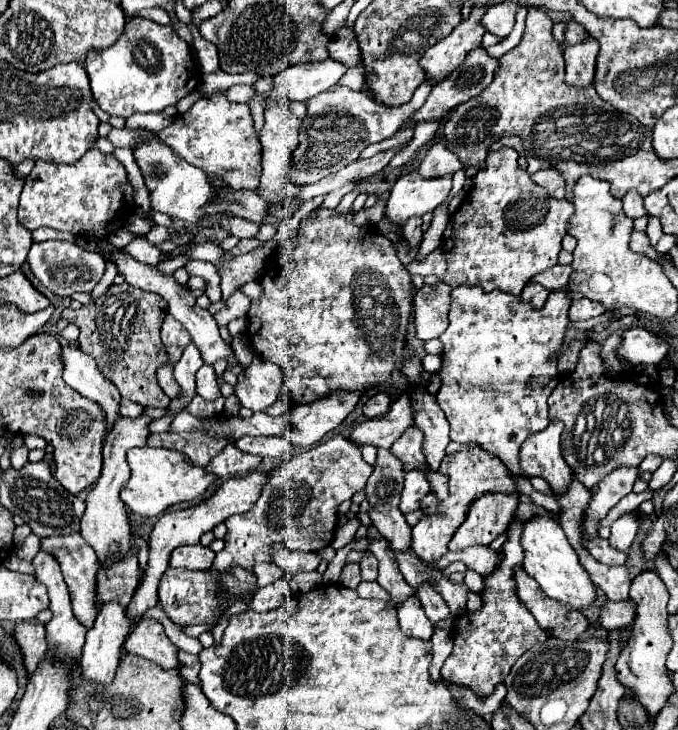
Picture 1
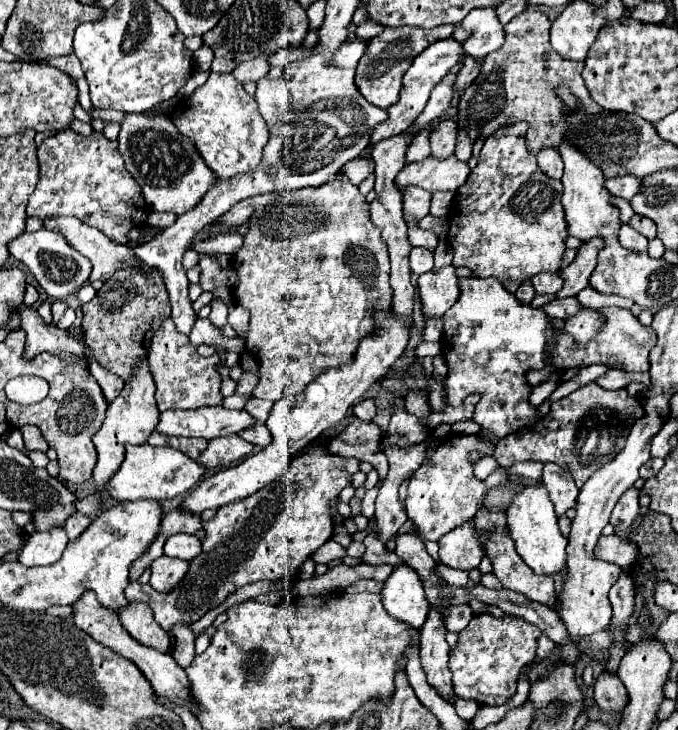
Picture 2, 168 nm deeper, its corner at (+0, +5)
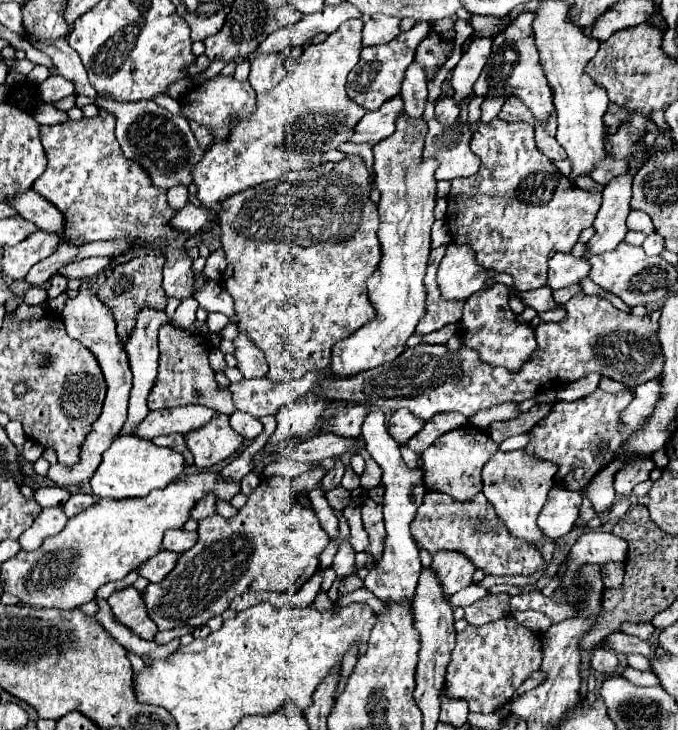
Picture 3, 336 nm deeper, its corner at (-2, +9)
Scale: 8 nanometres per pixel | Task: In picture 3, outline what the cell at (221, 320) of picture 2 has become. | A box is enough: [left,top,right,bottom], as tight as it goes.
[206,312,229,335]

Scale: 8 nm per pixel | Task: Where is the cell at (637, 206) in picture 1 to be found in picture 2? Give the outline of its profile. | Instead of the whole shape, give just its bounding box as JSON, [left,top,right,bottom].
[605,176,639,198]

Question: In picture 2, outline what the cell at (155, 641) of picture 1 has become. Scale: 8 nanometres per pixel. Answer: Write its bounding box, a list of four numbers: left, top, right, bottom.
[119,602,169,652]

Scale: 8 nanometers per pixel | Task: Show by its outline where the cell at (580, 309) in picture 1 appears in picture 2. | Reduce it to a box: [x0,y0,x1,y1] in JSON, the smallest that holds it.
[541,298,581,318]

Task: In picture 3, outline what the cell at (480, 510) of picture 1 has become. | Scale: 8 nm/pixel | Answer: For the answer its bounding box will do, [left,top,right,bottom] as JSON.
[431,550,475,596]

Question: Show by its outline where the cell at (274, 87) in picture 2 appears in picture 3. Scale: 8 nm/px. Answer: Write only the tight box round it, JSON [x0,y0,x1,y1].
[249,54,287,94]

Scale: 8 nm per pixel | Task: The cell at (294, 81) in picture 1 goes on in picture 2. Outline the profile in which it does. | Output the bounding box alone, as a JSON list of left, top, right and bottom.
[333,38,369,68]

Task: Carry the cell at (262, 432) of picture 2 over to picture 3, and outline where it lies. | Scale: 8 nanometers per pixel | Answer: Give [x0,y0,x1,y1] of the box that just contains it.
[231,410,263,440]

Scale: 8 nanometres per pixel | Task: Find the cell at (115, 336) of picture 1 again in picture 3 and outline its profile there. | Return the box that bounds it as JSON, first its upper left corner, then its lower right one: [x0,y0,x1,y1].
[97,254,167,344]

